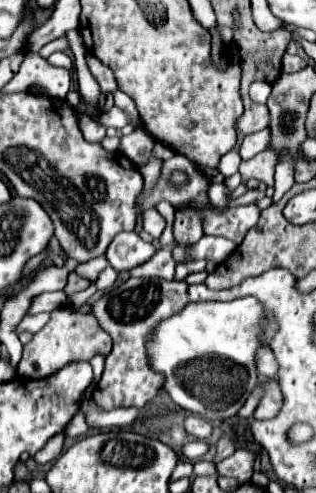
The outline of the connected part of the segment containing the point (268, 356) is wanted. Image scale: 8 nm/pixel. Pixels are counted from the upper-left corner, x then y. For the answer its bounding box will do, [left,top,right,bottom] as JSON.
[258,346,278,378]

